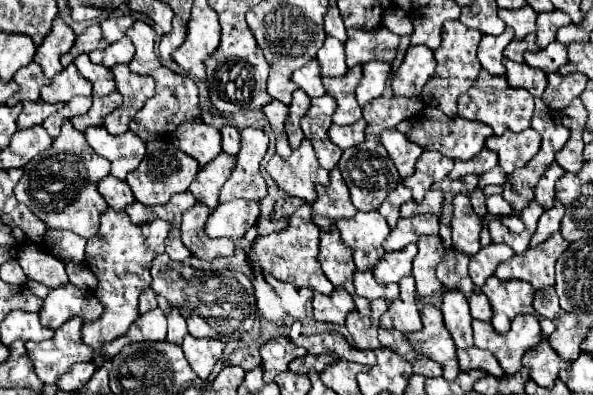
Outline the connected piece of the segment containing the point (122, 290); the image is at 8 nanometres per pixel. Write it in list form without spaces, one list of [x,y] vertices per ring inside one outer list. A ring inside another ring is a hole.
[[[108,211],[102,213],[98,235],[90,237],[86,245],[86,259],[84,265],[96,275],[98,287],[94,289],[96,299],[104,305],[102,317],[94,323],[84,323],[82,339],[86,345],[94,349],[94,365],[102,367],[100,349],[104,343],[124,335],[128,327],[140,317],[138,313],[138,297],[142,289],[152,283],[150,267],[152,261],[164,253],[164,239],[168,235],[168,223],[162,219],[154,219],[150,225],[134,225],[130,217],[122,211]]]

